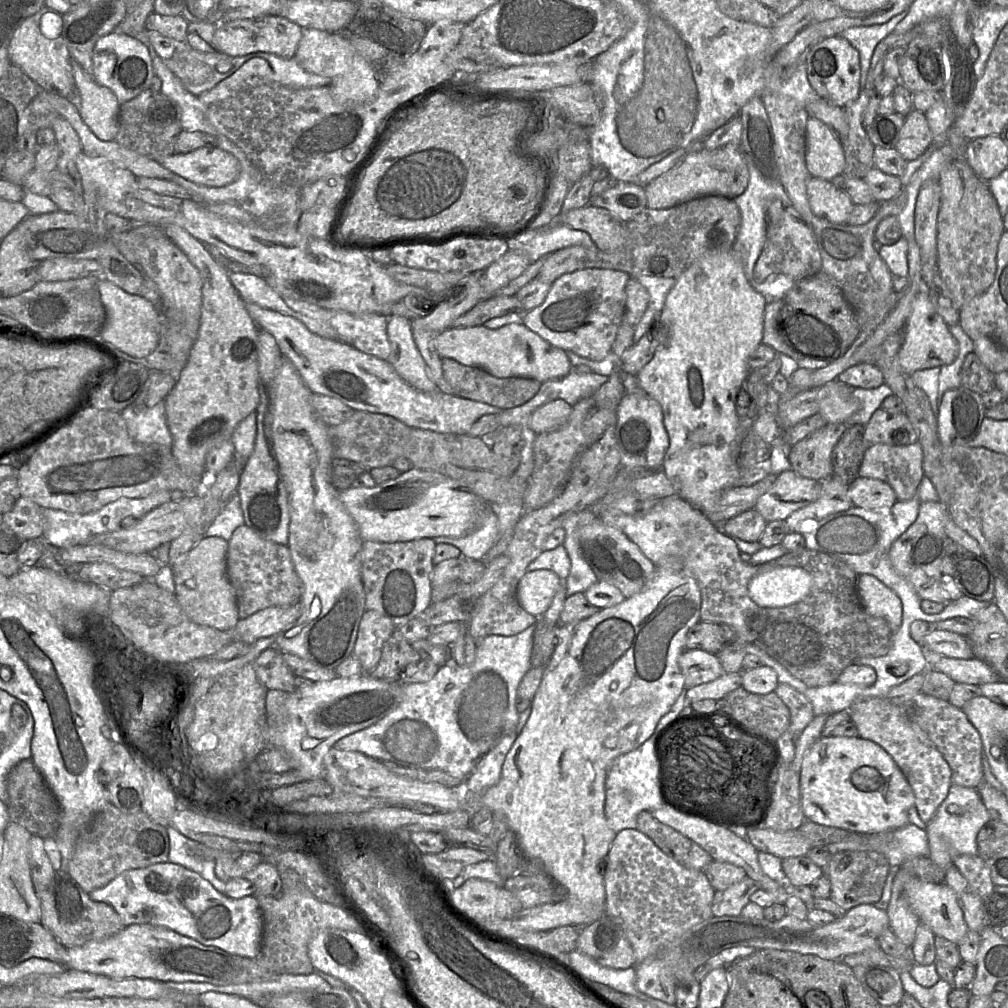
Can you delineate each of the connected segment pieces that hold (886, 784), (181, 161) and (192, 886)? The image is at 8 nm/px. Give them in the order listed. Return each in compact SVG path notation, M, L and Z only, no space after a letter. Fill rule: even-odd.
M835 735L822 736L806 753L800 773L800 794L803 813L807 821L813 821L825 826L842 828L858 834L878 834L908 825L908 810L915 805L915 796L905 776L891 756L873 741L858 737L841 737Z
M214 146L188 153L173 152L158 163L178 176L208 187L226 186L241 172L241 164L232 153Z
M166 862L125 871L102 888L89 893L89 897L95 902L111 906L124 927L145 924L168 929L203 945L246 958L256 958L261 952L264 922L257 897L248 896L240 899L227 897L217 892L200 875L180 865Z

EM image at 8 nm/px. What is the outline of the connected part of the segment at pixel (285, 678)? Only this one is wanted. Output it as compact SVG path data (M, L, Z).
M275 646L264 650L253 662L258 680L267 690L292 692L297 679L283 659L283 653Z

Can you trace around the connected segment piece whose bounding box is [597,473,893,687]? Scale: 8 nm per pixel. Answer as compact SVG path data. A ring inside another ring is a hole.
M769 473L752 485L737 485L731 488L718 501L716 511L707 516L679 495L666 495L659 498L658 503L648 513L639 515L625 514L609 504L597 504L597 515L606 524L620 529L638 545L656 567L672 563L670 555L678 555L684 549L684 570L695 579L701 592L701 621L729 625L741 639L760 648L807 686L825 686L837 681L843 670L856 660L864 657L885 656L891 649L893 632L885 619L871 616L864 610L856 589L858 574L845 562L825 553L803 548L787 552L782 557L761 566L754 566L749 559L742 558L742 552L738 549L734 539L718 528L728 519L755 508L759 497L772 486L776 477ZM774 567L799 567L806 570L812 579L807 596L798 603L786 607L758 606L749 596L749 583L760 571Z

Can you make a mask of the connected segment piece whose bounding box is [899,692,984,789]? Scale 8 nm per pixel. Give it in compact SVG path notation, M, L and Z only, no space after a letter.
M922 692L899 706L902 718L921 729L942 754L952 771L952 784L978 789L984 781L982 742L964 712L948 701Z

